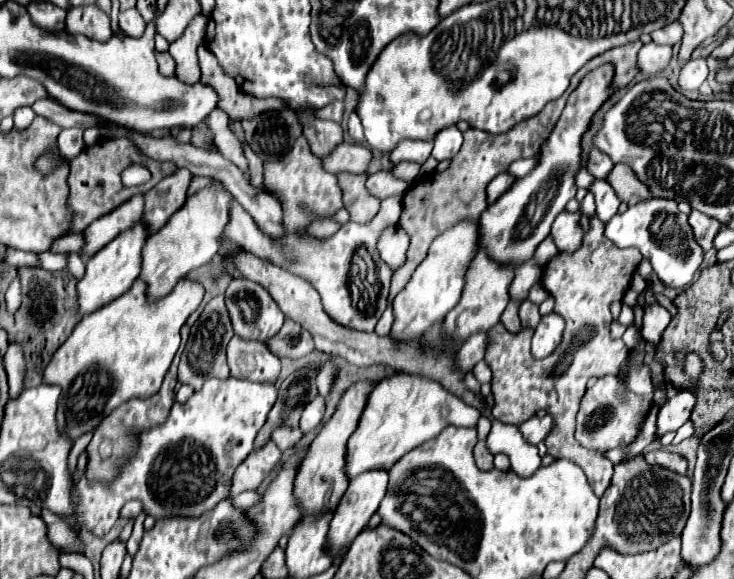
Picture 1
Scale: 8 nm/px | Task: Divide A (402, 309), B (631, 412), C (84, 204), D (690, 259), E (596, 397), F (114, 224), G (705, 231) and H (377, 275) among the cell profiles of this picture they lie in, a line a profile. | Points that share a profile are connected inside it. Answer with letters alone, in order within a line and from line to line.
A
B E
C
D
F
G
H

